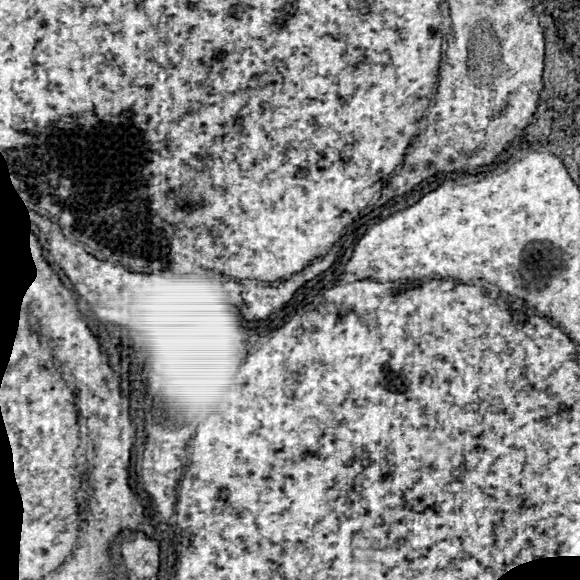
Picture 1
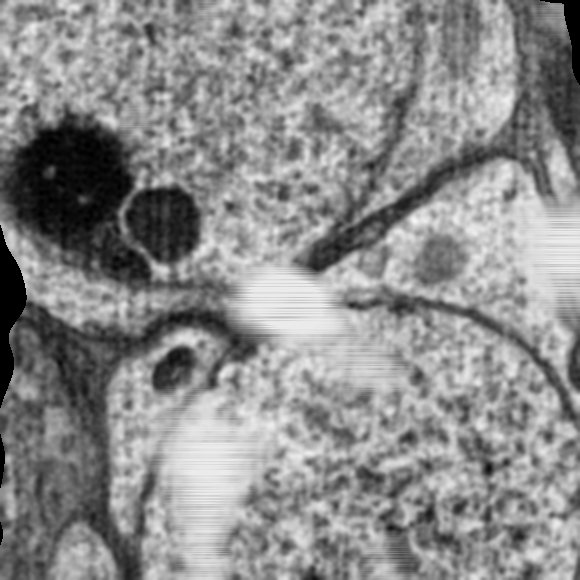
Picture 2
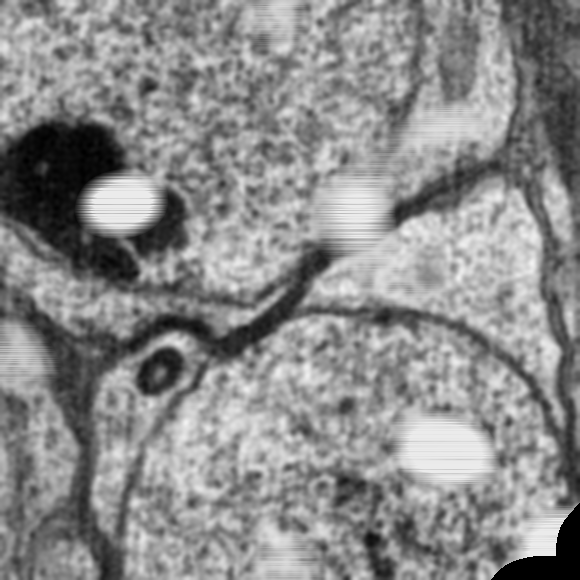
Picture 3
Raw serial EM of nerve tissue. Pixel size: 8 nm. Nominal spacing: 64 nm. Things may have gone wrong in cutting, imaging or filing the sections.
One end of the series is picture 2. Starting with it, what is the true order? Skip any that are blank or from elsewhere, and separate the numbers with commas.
2, 3, 1

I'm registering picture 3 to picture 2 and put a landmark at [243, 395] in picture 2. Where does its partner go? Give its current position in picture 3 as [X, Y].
[227, 398]

